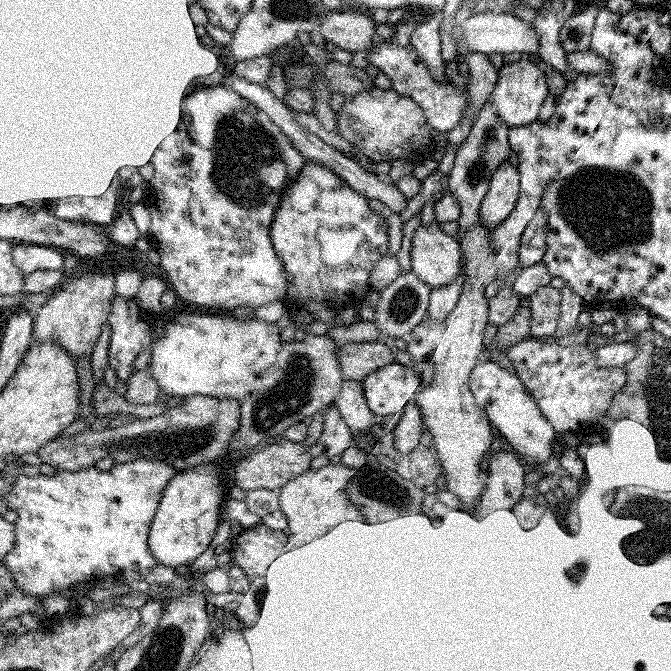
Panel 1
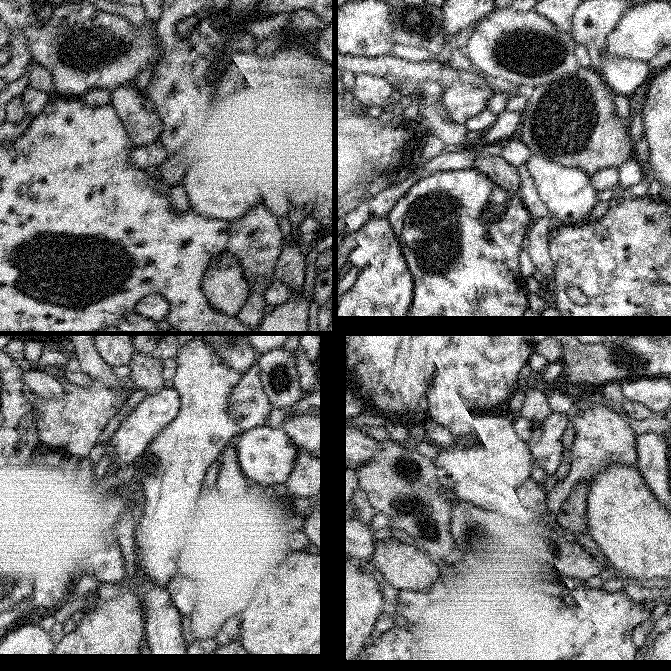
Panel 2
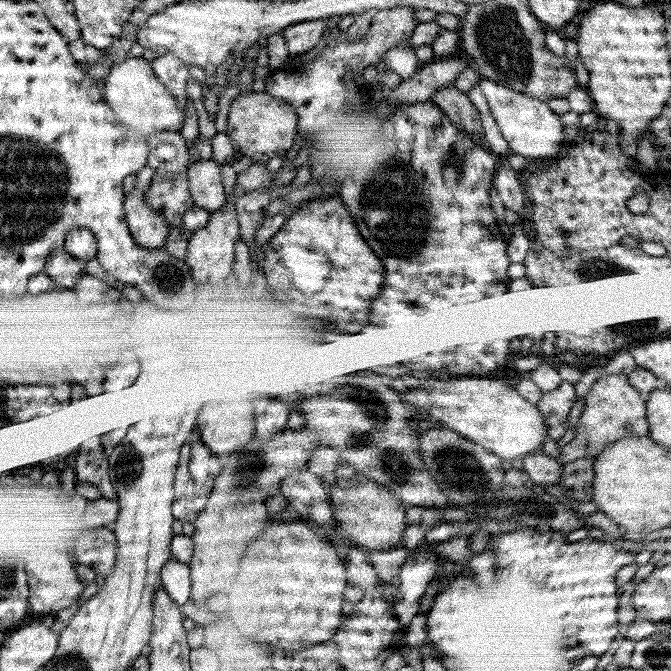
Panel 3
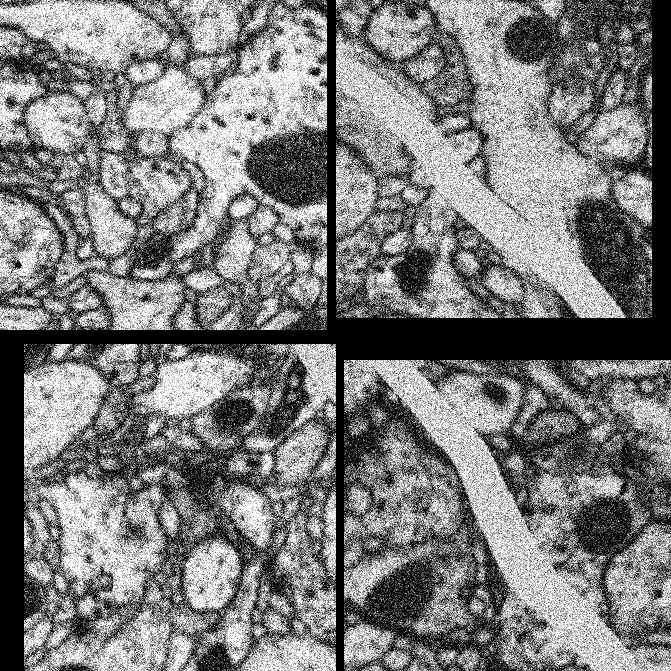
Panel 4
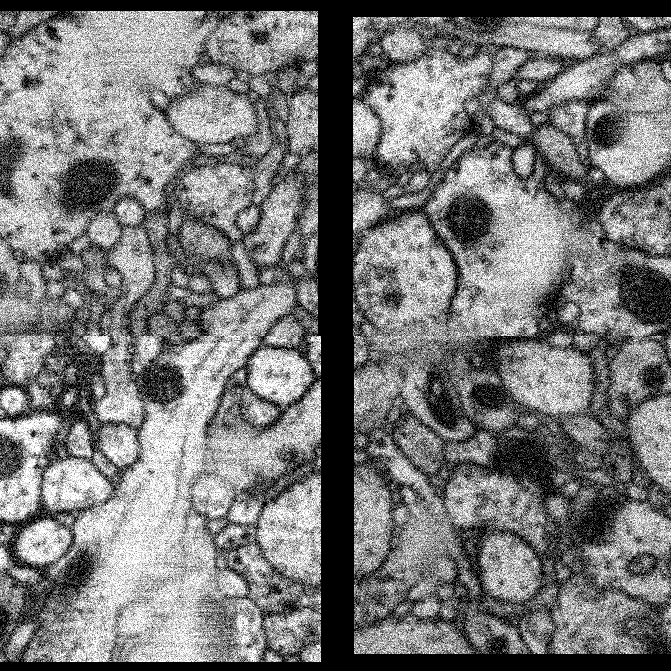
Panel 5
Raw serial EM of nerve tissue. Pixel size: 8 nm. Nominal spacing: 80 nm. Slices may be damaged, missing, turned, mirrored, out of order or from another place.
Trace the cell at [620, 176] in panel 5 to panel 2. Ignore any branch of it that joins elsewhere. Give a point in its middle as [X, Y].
[569, 194]

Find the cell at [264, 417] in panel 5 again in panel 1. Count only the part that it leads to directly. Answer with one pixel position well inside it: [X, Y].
[405, 434]

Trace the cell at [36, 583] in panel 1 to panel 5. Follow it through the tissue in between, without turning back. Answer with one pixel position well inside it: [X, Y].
[612, 535]

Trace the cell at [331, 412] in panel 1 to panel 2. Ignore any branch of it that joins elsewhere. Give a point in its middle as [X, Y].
[353, 537]

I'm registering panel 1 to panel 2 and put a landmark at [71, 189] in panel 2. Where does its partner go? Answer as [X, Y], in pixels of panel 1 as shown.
[612, 114]

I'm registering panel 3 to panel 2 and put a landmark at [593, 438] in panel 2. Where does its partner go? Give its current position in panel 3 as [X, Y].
[603, 407]

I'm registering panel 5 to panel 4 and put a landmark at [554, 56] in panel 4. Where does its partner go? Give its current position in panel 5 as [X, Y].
[138, 401]

